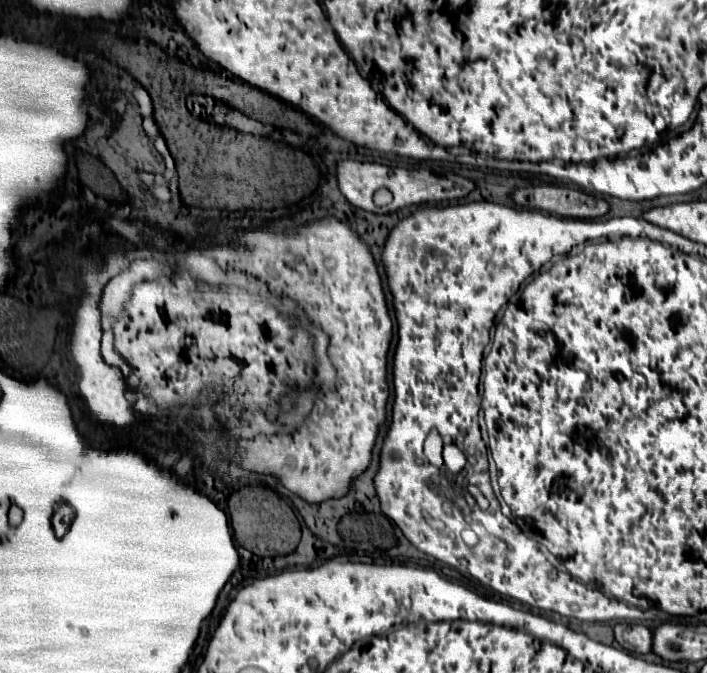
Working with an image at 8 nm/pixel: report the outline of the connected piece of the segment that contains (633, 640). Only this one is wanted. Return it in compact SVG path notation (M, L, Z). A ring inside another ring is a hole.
M620 622L614 626L616 642L634 654L648 654L652 652L652 630L644 624L634 622Z

